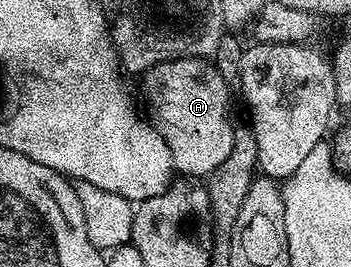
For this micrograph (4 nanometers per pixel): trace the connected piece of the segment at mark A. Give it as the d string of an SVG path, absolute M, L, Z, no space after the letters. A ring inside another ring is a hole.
M179 57L145 69L140 89L144 92L147 120L162 135L172 152L172 164L181 174L204 179L230 155L233 126L228 125L230 86L218 75L215 64L203 57Z

